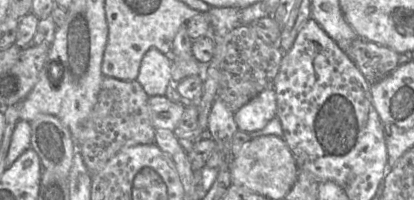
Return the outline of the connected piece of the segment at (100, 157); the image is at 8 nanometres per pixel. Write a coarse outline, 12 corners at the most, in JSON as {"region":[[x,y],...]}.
{"region":[[104,77],[79,127],[90,174],[122,149],[153,144],[149,96]]}

